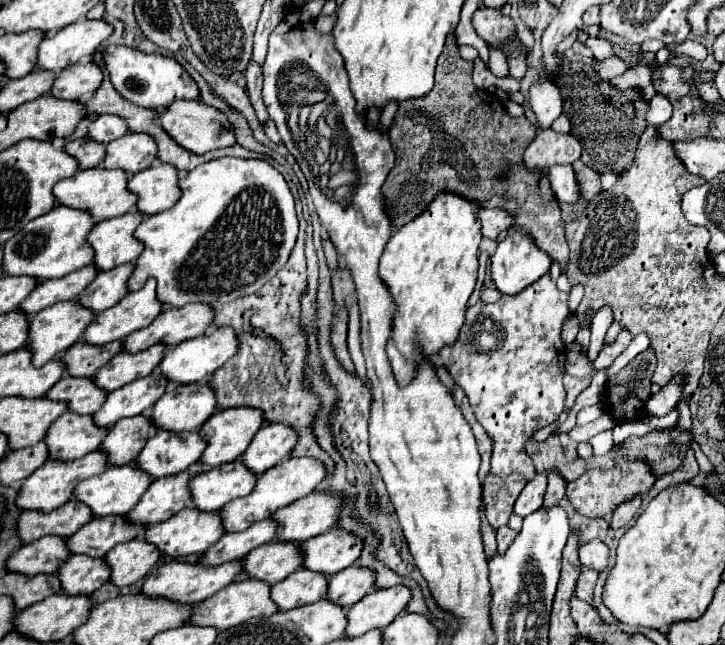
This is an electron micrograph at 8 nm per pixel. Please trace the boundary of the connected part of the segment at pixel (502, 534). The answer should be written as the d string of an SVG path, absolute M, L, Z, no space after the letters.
M498 528L496 530L496 538L498 538L498 552L506 552L506 548L514 542L516 532L512 528Z

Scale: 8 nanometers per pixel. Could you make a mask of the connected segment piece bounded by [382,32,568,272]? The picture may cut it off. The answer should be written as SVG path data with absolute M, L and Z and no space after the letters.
M450 32L444 52L438 58L432 92L402 102L390 126L388 136L396 152L396 164L382 186L384 212L390 216L394 228L402 228L414 216L426 212L426 204L434 200L436 192L458 192L458 196L474 200L480 208L502 208L510 212L514 216L512 228L530 236L538 248L560 262L564 272L568 244L548 174L544 170L514 172L508 182L498 180L502 168L516 168L520 164L524 150L536 136L536 128L526 116L512 118L502 102L482 104L484 96L486 92L472 84L472 62L460 58L454 32Z

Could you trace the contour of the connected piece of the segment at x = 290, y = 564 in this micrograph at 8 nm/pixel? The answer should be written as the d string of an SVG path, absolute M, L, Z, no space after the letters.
M290 542L262 544L244 556L242 570L248 578L262 580L272 586L300 568L302 554L298 550L300 548Z

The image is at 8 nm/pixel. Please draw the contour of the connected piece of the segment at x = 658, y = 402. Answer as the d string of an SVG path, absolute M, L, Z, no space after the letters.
M676 376L668 386L664 386L646 402L644 410L652 416L666 416L670 410L674 410L680 398L680 390L682 390L682 376Z

